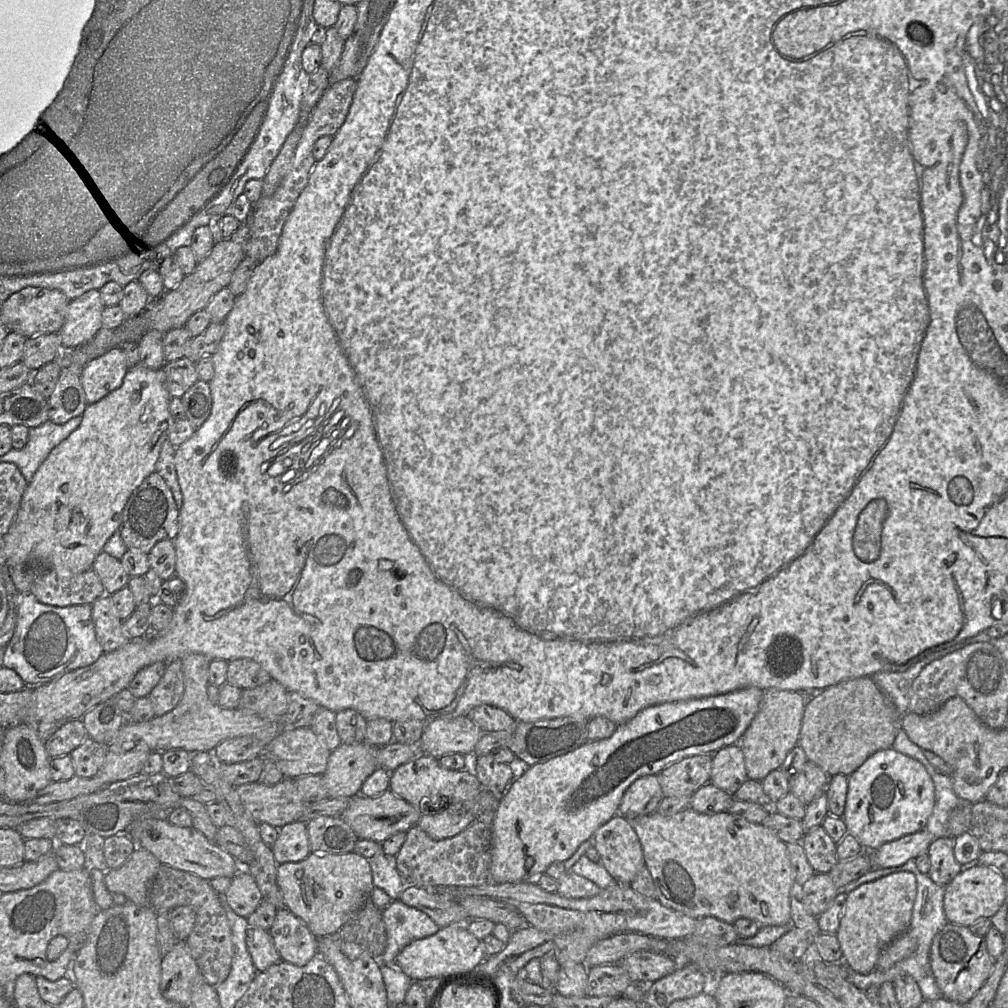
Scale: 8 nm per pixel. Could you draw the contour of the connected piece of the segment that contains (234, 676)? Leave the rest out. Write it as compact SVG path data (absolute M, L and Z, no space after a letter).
M241 658L228 662L227 683L242 690L261 686L271 679L270 674L254 660Z

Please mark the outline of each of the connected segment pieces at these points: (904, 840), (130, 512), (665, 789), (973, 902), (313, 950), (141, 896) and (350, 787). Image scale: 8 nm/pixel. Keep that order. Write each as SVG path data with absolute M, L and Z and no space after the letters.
M926 829L887 842L870 852L874 868L890 868L901 866L909 859L915 859L927 852L935 837Z
M156 471L152 472L133 491L123 509L119 532L126 548L148 554L158 541L175 539L179 531L179 512L165 480Z
M701 754L675 762L657 775L664 797L691 797L710 781L712 755Z
M977 860L961 866L963 870L945 886L943 909L949 923L969 927L980 920L990 920L1005 903L1006 878L992 867L977 864Z
M278 909L269 929L282 961L304 966L318 955L318 938L288 909Z
M136 847L121 867L105 872L104 883L111 894L123 894L137 906L150 906L150 888L160 866L151 852Z
M364 741L357 744L341 743L335 750L331 751L326 771L322 774L328 798L352 798L360 794L364 781L379 767L376 758L378 747L380 746L372 746Z

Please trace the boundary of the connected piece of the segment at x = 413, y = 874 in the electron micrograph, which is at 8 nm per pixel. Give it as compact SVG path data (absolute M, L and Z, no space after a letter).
M477 819L456 836L442 840L432 839L418 825L414 825L406 832L406 840L395 856L395 864L406 884L419 888L479 886L494 883L490 879L491 850L492 829L490 819Z

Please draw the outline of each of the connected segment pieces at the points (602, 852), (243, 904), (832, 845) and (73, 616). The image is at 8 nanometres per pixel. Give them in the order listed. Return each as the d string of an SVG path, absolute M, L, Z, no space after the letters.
M617 813L593 834L602 865L622 884L629 885L646 866L640 840L630 820Z
M245 869L232 878L228 890L221 897L238 916L246 919L262 901L254 878Z
M822 826L805 833L801 843L807 860L816 873L829 873L839 861L837 843L832 840Z
M18 592L10 597L16 610L15 631L5 647L3 666L13 669L26 686L59 679L72 670L89 666L104 653L96 638L90 604L65 607L43 604L33 594Z

